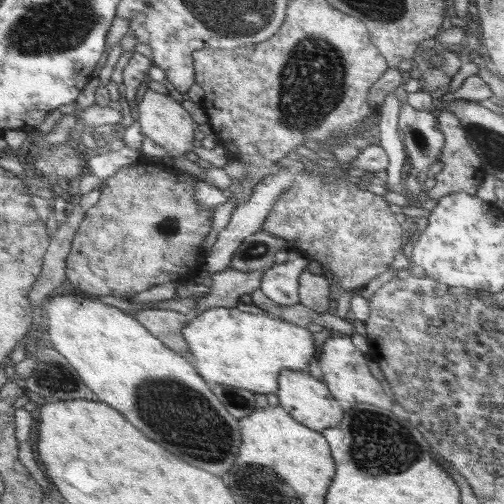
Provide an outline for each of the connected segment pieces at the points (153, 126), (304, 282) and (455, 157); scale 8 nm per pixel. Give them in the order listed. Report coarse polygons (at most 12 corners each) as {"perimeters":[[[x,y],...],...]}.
{"perimeters":[[[148,89],[137,106],[141,131],[170,156],[192,150],[194,122]],[[309,270],[299,276],[299,303],[328,311],[328,282]],[[459,118],[437,119],[443,168],[427,190],[432,200],[460,191],[476,195],[486,176]]]}

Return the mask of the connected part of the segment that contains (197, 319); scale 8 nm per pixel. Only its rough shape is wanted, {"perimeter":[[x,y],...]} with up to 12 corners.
{"perimeter":[[235,306],[182,333],[202,378],[260,392],[308,373],[306,327]]}

